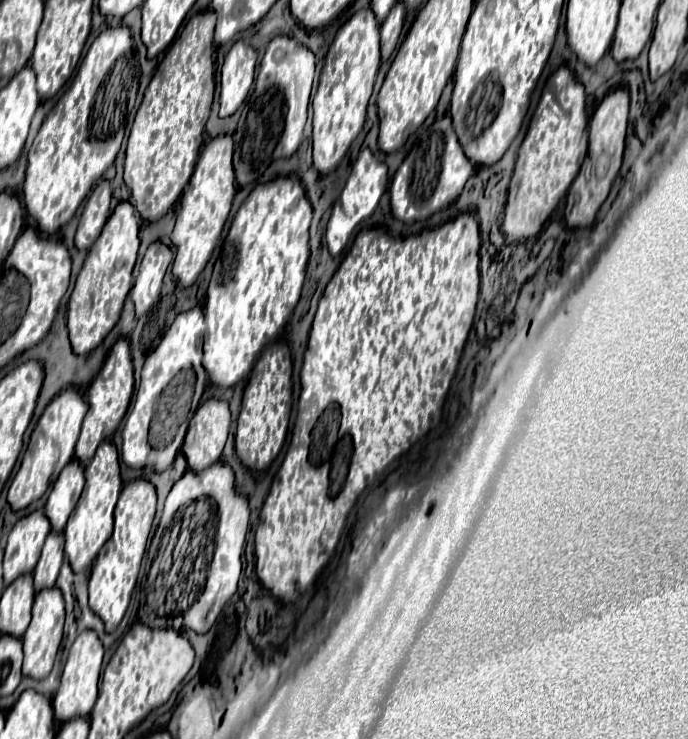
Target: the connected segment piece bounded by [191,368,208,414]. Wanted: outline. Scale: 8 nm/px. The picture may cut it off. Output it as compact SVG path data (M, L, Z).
M194 368L194 371L196 373L196 383L191 403L191 414L199 407L201 397L208 383L207 373L204 368Z

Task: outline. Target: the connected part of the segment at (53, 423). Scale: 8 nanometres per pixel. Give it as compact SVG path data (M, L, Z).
M73 387L59 391L51 399L51 403L45 407L43 415L39 417L39 421L31 433L21 467L19 467L17 475L13 477L9 493L7 493L7 501L15 511L25 509L29 503L37 501L47 491L51 475L57 475L73 459L75 441L79 437L79 429L81 429L81 421L83 421L85 413L87 413L87 403L85 403L83 395Z

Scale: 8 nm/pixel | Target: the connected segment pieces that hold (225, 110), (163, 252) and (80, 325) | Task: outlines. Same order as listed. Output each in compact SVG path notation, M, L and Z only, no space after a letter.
M235 41L225 55L221 73L221 109L219 117L229 117L249 95L255 77L257 53L245 41Z
M155 241L147 247L147 253L139 265L139 275L131 289L131 299L135 303L137 315L147 313L159 299L165 271L173 259L173 253L161 241Z
M121 201L107 219L101 235L91 245L87 259L77 275L75 289L69 297L67 329L69 341L77 355L89 355L113 329L119 319L123 301L133 285L133 267L139 251L139 223L129 201Z

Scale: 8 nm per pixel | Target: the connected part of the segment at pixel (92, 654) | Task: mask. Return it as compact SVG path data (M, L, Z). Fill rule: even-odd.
M85 629L77 635L69 649L67 663L63 667L61 675L61 685L53 697L53 711L59 721L67 721L71 717L89 717L95 699L97 699L97 681L99 681L99 671L101 671L101 659L103 659L103 645L93 629Z

